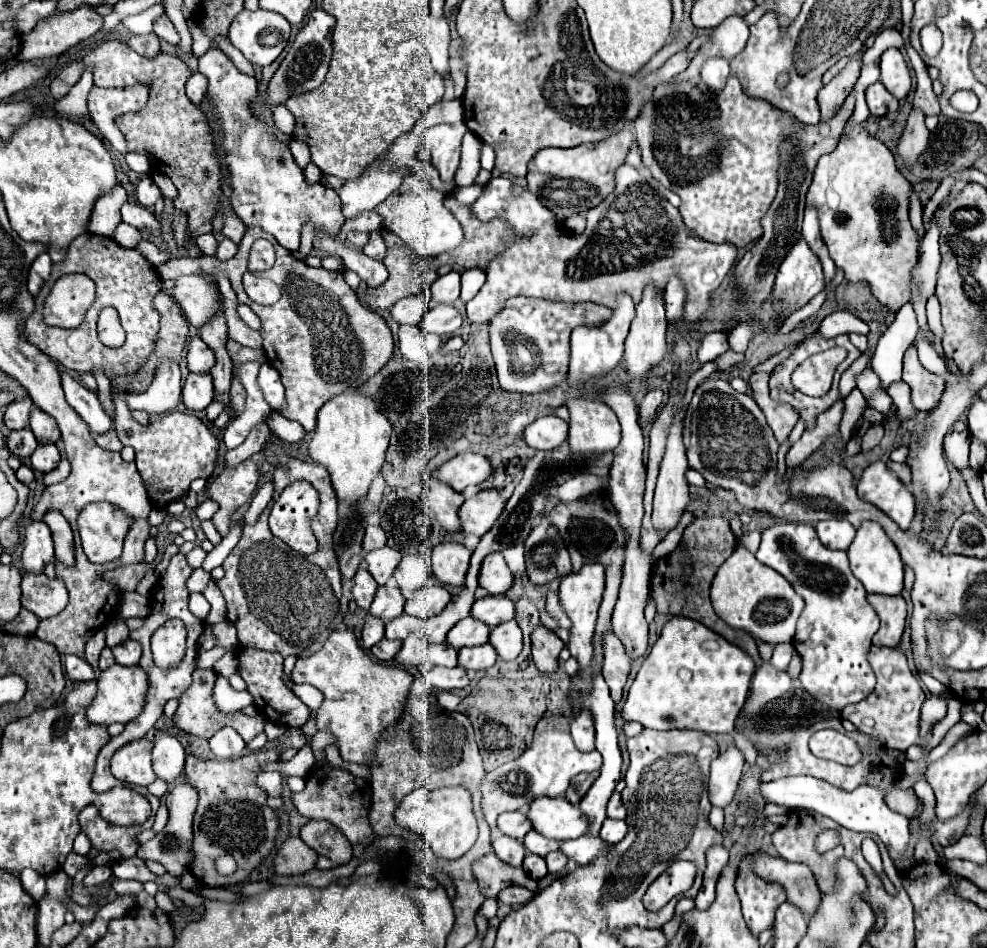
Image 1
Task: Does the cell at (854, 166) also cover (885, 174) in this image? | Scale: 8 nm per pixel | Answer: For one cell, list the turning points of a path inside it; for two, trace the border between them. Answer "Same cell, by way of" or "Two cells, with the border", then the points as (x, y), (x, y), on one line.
Same cell, by way of (870, 173)

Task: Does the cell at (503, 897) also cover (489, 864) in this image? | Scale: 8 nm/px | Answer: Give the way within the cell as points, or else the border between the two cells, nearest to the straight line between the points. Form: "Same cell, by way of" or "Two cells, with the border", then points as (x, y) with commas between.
Two cells, with the border (495, 898), (498, 896), (498, 893), (502, 889), (511, 886), (526, 887), (526, 889), (529, 889), (530, 891), (536, 893)

